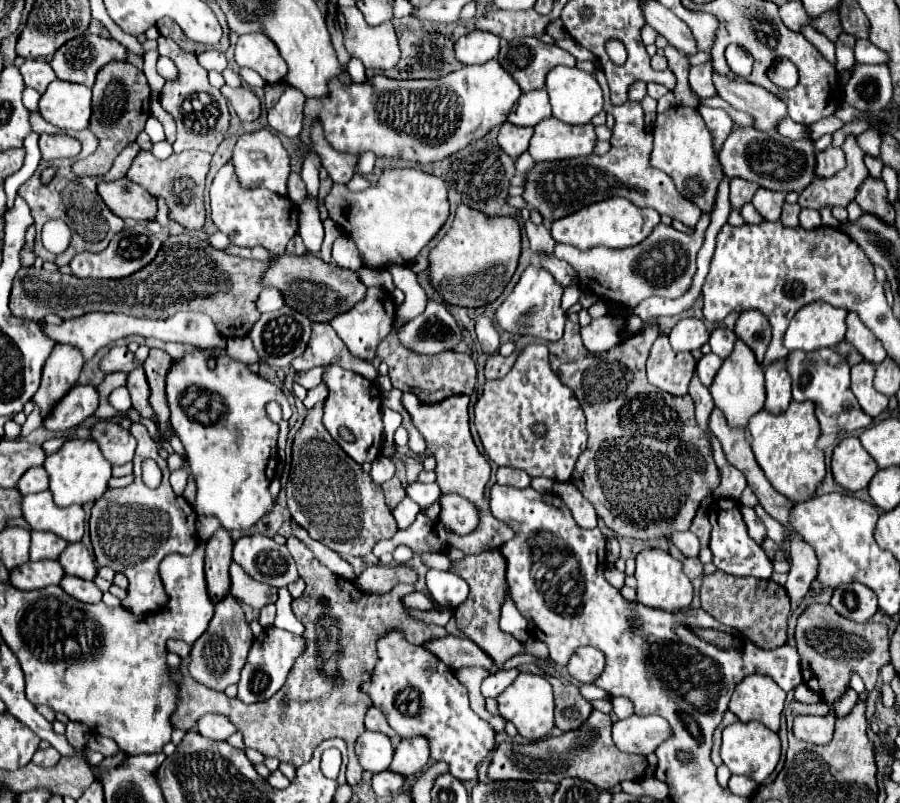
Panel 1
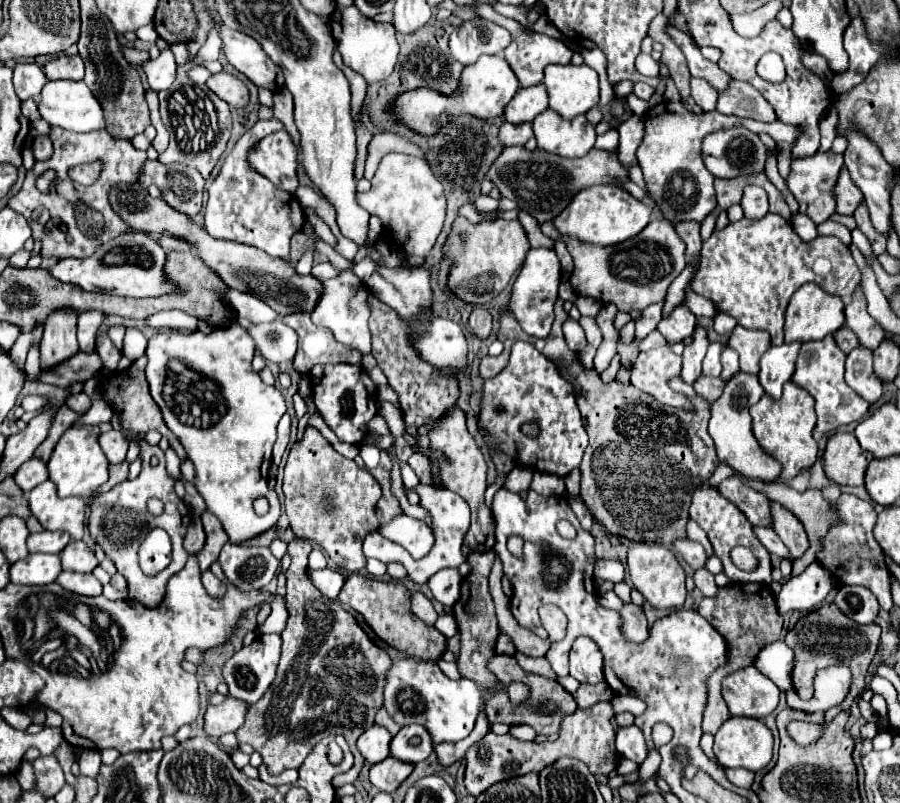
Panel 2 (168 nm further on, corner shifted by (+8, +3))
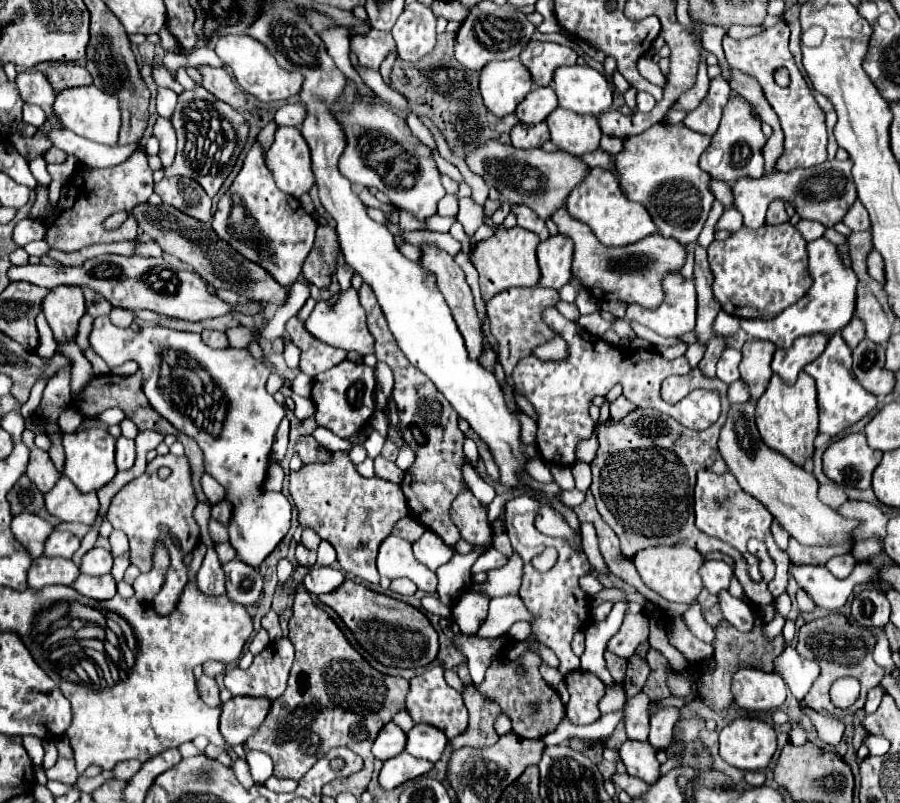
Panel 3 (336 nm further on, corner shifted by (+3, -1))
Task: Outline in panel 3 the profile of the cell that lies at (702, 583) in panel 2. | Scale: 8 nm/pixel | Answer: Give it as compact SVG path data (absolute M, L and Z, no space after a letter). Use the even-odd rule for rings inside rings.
M721 593L719 595L719 605L723 609L723 617L733 625L737 627L739 631L751 631L753 625L755 625L755 617L751 613L751 607L741 601L741 599L735 599L731 597L729 593Z

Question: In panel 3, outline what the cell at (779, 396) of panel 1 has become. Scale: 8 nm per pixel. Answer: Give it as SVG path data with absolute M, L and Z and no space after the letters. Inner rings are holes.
M815 333L811 337L799 337L799 341L795 341L795 345L789 349L775 349L771 363L773 373L777 373L789 385L795 383L803 367L825 351L829 339L831 337L827 333Z

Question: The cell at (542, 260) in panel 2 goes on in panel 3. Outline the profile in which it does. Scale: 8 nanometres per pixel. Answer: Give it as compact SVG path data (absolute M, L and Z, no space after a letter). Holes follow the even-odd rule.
M561 233L545 239L537 247L537 259L541 267L541 287L561 289L571 281L571 261L573 261L573 241Z

